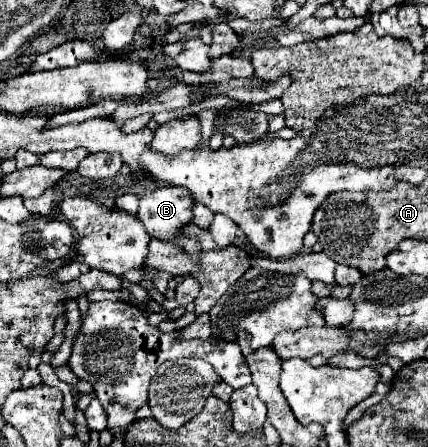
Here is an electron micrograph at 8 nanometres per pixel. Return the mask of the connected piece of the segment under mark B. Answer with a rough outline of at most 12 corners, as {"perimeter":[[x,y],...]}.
{"perimeter":[[165,186],[141,198],[137,218],[149,236],[171,240],[199,264],[201,244],[183,228],[193,196]]}

